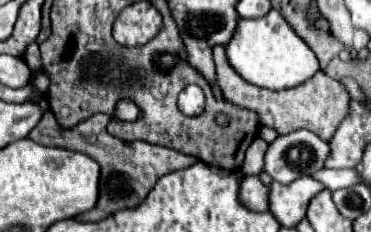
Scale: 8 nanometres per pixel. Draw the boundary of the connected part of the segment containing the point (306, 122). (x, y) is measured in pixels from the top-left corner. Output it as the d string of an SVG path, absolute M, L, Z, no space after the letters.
M215 45L213 59L215 59L215 73L217 73L215 79L217 79L217 85L223 93L223 97L239 107L257 111L261 125L277 129L279 135L295 131L295 129L309 129L309 131L317 133L319 137L323 137L325 141L329 141L333 137L339 121L343 121L343 117L347 115L347 105L351 99L347 89L343 87L343 83L339 83L337 79L329 77L323 71L317 71L311 79L307 79L305 83L301 83L297 87L269 91L269 89L251 85L235 71L227 61L227 53L225 53L223 45Z

